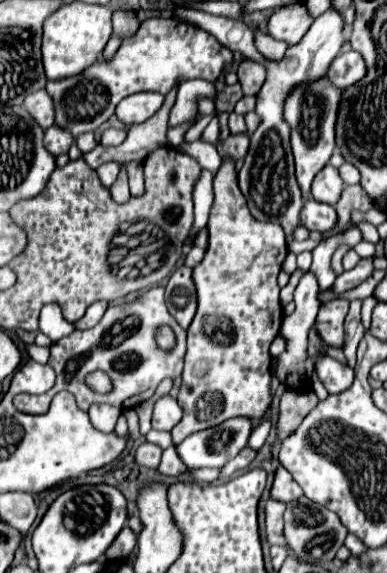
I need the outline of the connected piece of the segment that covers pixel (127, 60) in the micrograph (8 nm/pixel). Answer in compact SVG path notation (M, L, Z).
M154 17L140 23L138 31L122 41L110 61L96 61L80 75L48 81L46 91L54 101L56 125L70 131L76 139L78 135L96 131L106 123L124 97L140 91L166 95L176 83L184 83L188 79L216 81L230 61L232 51L220 45L216 37L208 35L204 29L178 23L176 19Z

